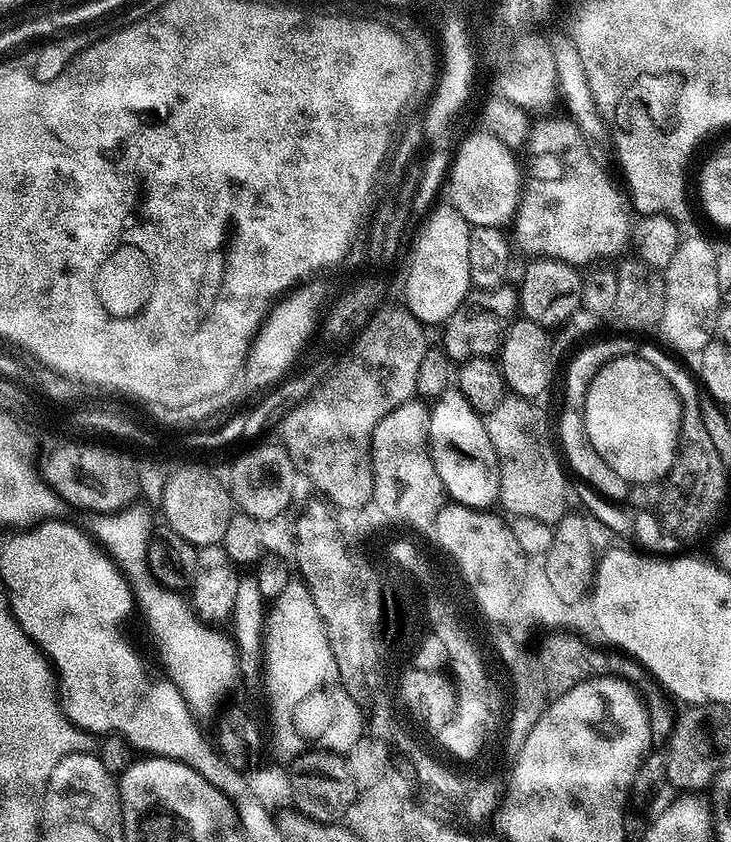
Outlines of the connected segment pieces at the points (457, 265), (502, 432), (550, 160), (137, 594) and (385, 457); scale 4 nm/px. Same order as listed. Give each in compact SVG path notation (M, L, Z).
M440 202L419 225L420 233L408 256L408 273L404 276L403 303L425 326L443 325L462 306L472 288L470 278L470 230L472 225L458 214L451 202Z
M506 394L502 398L502 402L498 402L498 410L494 410L486 417L490 442L494 446L496 457L500 459L500 498L498 504L499 507L505 508L503 511L509 517L539 518L540 521L555 526L569 511L570 484L568 488L567 482L564 481L565 465L562 463L553 441L552 444L548 441L548 428L544 425L544 416L532 404L535 403L531 399L515 394Z
M542 118L532 125L532 133L528 136L526 168L540 180L548 180L548 188L525 187L520 193L520 206L516 211L514 229L515 243L525 248L528 254L553 256L556 260L565 260L573 266L589 265L590 260L598 256L612 256L620 252L630 240L630 213L625 195L611 184L609 178L599 168L597 157L593 156L584 135L577 130L575 124L564 120Z
M129 506L121 510L121 512L110 512L100 514L95 517L96 532L95 539L100 546L116 561L120 566L120 571L128 577L129 581L134 585L134 598L138 603L138 608L144 611L148 618L148 624L152 627L151 635L155 637L159 647L159 657L162 659L162 665L168 671L168 676L178 687L181 694L186 698L186 702L192 707L193 713L201 714L207 708L212 708L216 704L216 699L227 690L232 684L233 678L237 675L237 658L233 651L234 644L226 635L219 636L217 629L207 626L203 621L197 619L195 612L192 611L189 601L184 600L179 591L163 588L161 584L157 584L148 574L148 542L152 538L154 531L154 523L152 524L153 513L147 507L136 508L137 506Z
M419 398L408 400L390 410L372 435L372 498L392 520L401 520L412 528L431 529L438 510L446 503L446 493L438 470L434 470L428 450L429 405Z

